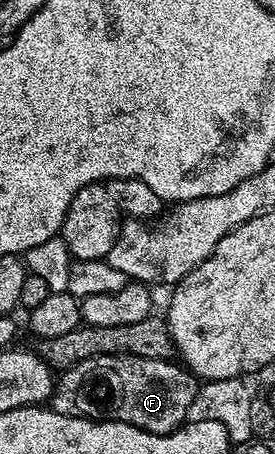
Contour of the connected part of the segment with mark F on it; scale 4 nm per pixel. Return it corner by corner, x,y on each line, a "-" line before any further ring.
129,354
94,356
67,367
55,379
50,399
50,409
71,418
91,418
94,422
121,422
142,428
151,434
171,434
188,422
190,404
198,389
195,377
183,365
166,358
143,358

